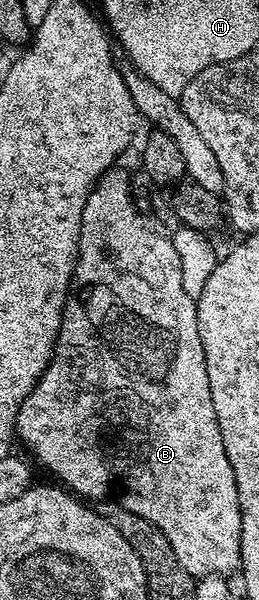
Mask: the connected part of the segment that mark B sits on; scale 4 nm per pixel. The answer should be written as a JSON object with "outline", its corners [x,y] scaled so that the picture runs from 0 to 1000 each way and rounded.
{"outline":[[[463,280],[413,282],[332,332],[309,380],[309,423],[293,428],[293,450],[263,480],[263,497],[247,507],[216,577],[178,618],[147,630],[116,658],[100,658],[69,685],[62,728],[93,733],[97,745],[154,767],[158,778],[189,782],[236,802],[220,803],[297,830],[359,828],[371,838],[429,832],[459,847],[502,852],[564,865],[595,878],[610,878],[610,885],[641,892],[656,912],[672,912],[687,938],[703,938],[703,945],[734,960],[761,965],[811,958],[876,963],[880,955],[907,957],[927,947],[934,865],[911,800],[865,765],[865,750],[853,747],[849,727],[834,715],[826,665],[811,658],[811,625],[795,625],[795,585],[780,585],[780,558],[764,558],[757,503],[734,492],[718,492],[718,478],[703,478],[703,438],[680,417],[676,400],[602,387],[591,377],[529,353],[525,342],[510,335],[498,283]]]}

